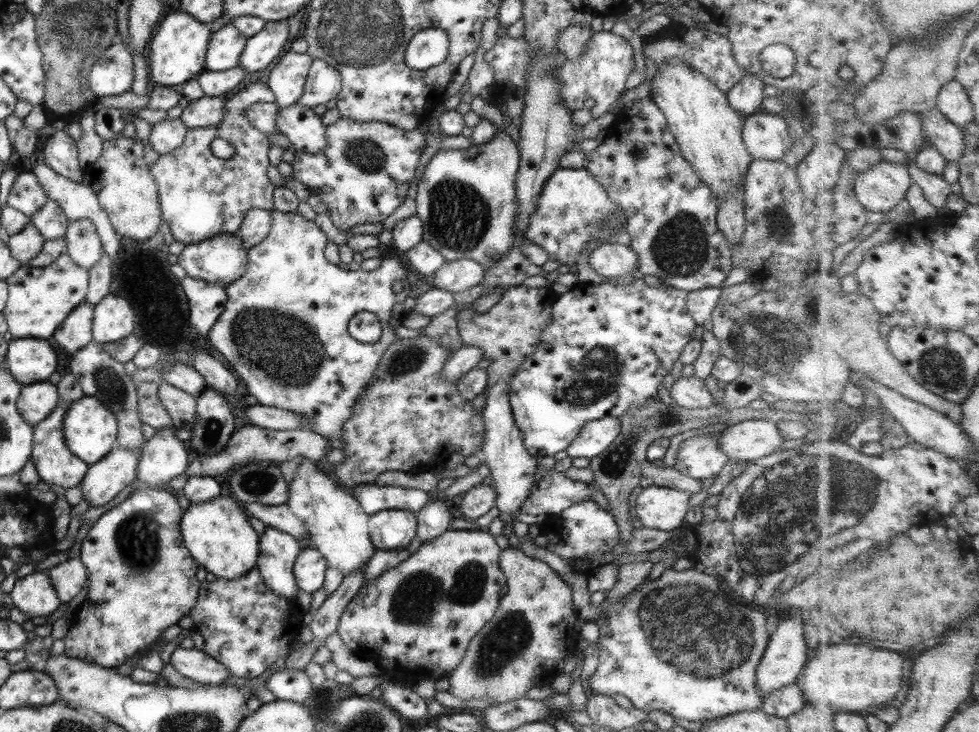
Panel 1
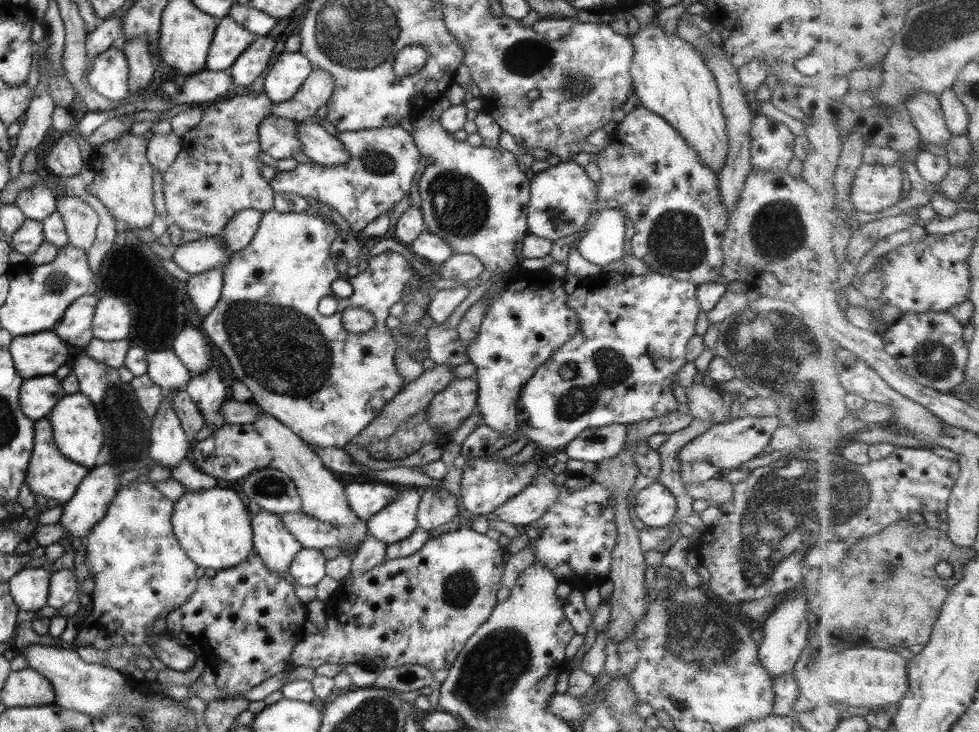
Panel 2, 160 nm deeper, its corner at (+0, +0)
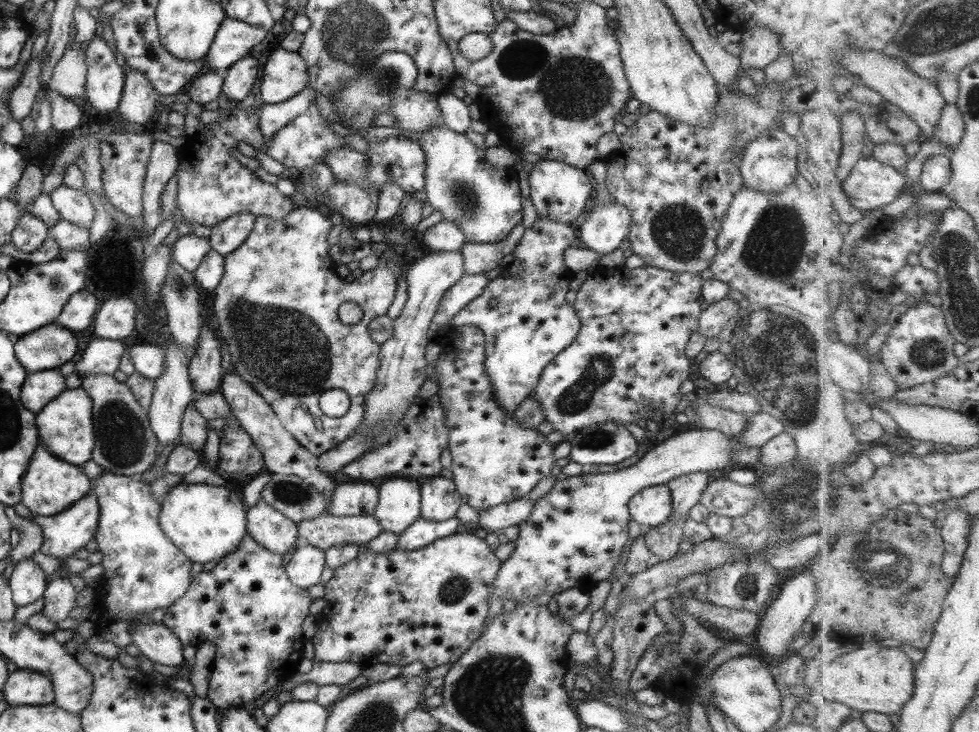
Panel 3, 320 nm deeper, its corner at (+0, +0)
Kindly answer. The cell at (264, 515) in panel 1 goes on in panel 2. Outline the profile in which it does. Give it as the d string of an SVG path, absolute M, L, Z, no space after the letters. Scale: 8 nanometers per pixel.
M297 512L279 514L285 528L297 539L301 548L320 551L322 548L340 548L342 538L338 530L312 516Z

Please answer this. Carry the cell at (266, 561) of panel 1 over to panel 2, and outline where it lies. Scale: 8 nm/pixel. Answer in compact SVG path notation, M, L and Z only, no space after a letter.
M260 508L257 513L250 514L249 522L252 530L252 549L272 573L283 576L282 572L288 568L295 554L302 549L299 542L285 528L280 516L275 513Z

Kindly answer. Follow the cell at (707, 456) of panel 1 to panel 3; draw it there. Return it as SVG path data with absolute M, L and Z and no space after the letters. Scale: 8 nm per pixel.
M691 472L671 479L666 485L670 490L671 510L668 520L684 520L689 509L699 502L701 493L709 483L710 477L706 472Z

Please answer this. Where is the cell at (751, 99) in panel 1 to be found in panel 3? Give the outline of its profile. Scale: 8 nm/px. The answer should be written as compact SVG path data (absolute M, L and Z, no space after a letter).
M751 27L740 33L740 68L745 73L750 68L762 70L782 51L779 35L765 27Z

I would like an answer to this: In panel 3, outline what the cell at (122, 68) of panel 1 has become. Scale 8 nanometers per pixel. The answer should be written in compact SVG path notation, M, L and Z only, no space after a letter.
M99 32L84 45L86 66L82 97L98 112L111 112L113 117L124 85L123 65L115 58Z

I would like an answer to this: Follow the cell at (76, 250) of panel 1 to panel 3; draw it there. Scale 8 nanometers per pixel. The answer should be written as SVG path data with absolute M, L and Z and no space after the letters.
M59 185L49 194L51 205L60 219L89 228L93 218L93 205L79 189Z

